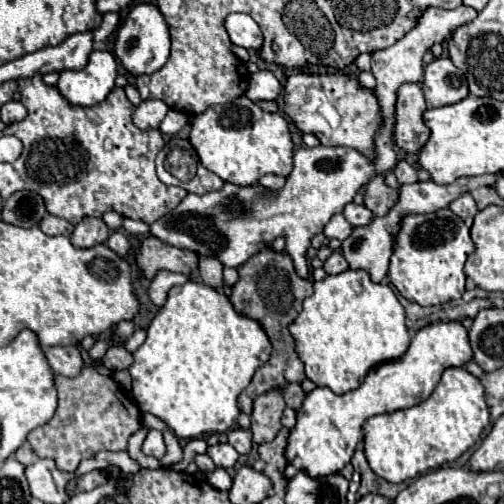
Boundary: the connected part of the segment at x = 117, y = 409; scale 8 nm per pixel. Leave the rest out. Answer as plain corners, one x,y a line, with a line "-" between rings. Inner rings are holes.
84,368
76,378
54,376
54,386
58,392
56,414
50,422
28,434
28,442
38,458
50,458
58,470
74,472
82,460
96,456
100,450
126,450
130,434
140,428
142,412
136,404
132,406
130,398
110,376
98,374
94,368

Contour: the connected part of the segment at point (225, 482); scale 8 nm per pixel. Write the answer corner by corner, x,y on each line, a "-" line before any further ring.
216,468
214,472
210,472
208,482
218,490
230,490
230,486
232,486
232,478
228,476
228,472
224,468

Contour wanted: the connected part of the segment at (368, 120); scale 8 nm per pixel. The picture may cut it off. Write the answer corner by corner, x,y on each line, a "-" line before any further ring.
296,72
284,86
284,102
284,114
300,132
314,134
324,146
350,146
370,158
374,156
374,134
382,124
380,106
374,92
360,88
356,76

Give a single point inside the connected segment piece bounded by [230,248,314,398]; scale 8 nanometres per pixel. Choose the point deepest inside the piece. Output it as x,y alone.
269,290

